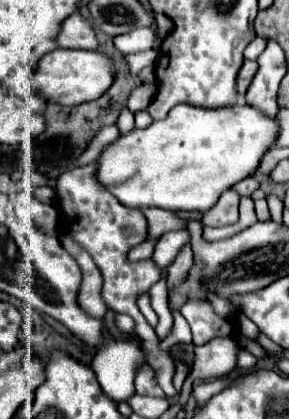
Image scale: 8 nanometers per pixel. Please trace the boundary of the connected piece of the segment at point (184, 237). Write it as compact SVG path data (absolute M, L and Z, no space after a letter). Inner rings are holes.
M178 230L178 232L166 232L160 236L158 244L156 244L156 250L154 250L154 256L152 260L160 266L160 268L166 268L174 262L178 250L190 240L190 234L186 230Z

